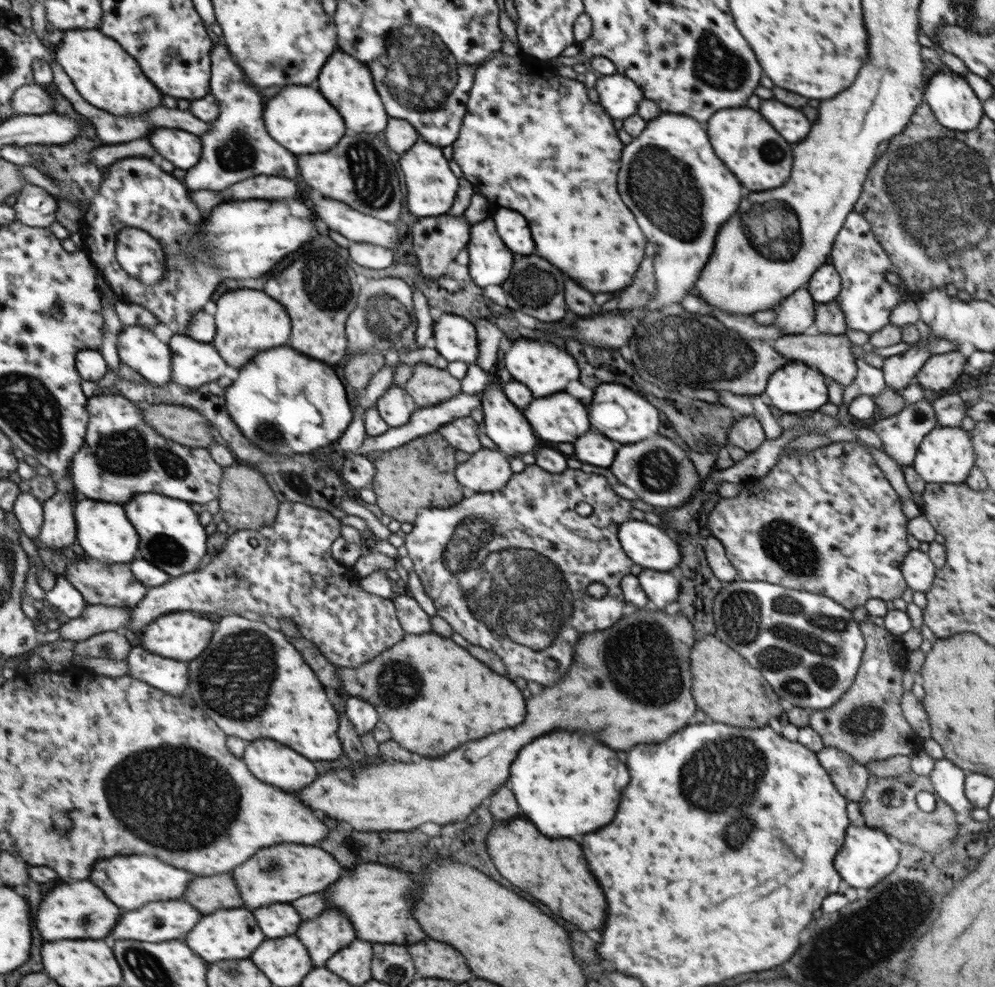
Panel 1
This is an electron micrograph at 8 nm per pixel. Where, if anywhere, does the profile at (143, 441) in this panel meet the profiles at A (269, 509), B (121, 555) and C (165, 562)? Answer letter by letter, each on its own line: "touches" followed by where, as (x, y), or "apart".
A: touches (220, 483)
B: touches (101, 500)
C: touches (157, 493)

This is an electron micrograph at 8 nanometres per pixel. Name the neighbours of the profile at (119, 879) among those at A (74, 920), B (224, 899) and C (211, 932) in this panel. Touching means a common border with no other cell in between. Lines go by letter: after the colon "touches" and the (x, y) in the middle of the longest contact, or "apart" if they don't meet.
A: touches (105, 894)
B: touches (188, 887)
C: apart

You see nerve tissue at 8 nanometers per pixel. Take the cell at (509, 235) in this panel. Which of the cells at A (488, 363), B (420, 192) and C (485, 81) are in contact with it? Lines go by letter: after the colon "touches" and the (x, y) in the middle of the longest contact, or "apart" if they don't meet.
A: apart
B: apart
C: touches (524, 218)

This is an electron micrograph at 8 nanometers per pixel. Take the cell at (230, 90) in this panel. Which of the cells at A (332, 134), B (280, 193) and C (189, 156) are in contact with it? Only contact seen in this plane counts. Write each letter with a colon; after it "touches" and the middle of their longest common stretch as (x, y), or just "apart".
A: touches (271, 136)
B: touches (251, 177)
C: touches (200, 154)

